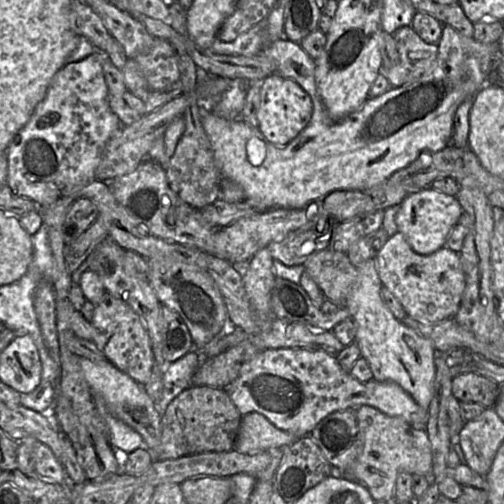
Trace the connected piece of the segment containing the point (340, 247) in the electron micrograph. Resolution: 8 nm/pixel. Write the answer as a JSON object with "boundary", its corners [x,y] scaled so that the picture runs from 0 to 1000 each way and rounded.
{"boundary":[[[746,417],[671,442],[661,454],[651,492],[688,502],[712,474],[758,450],[760,429],[762,417]]]}

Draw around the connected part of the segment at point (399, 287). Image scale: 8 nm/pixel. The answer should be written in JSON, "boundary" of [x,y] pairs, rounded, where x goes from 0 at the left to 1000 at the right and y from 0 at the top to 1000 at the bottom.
{"boundary":[[[788,460],[768,474],[744,520],[758,565],[790,593],[810,627],[855,641],[903,629],[925,563],[909,502],[881,488],[853,506],[827,504]]]}

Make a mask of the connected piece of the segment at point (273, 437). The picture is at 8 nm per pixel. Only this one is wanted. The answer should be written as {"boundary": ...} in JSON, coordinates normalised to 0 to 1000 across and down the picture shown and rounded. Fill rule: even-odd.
{"boundary":[[[500,817],[480,825],[466,893],[478,901],[506,901],[558,889],[587,875],[583,863],[546,847],[526,825]]]}

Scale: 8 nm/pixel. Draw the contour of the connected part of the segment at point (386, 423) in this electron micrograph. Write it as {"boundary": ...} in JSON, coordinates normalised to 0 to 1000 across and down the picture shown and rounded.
{"boundary":[[[732,804],[706,812],[706,831],[718,867],[718,895],[683,937],[716,954],[742,994],[782,992],[786,948],[796,937],[853,946],[857,903],[843,851],[823,849],[800,829],[766,823]]]}

